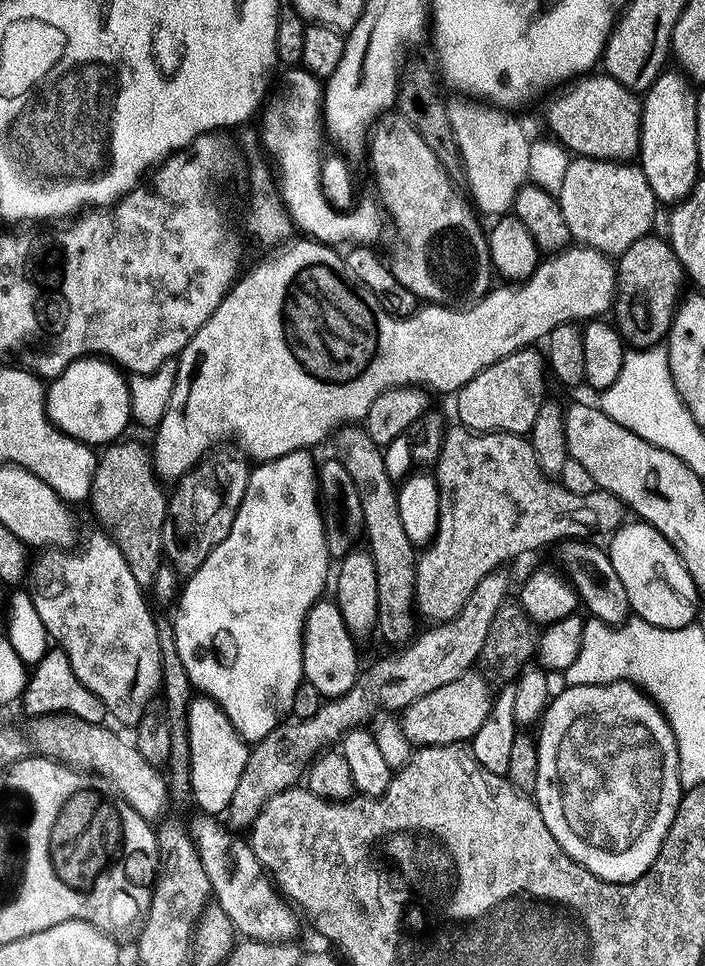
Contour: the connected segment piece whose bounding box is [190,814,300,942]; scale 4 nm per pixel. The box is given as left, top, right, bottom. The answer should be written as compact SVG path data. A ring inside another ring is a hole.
M207 814L197 815L197 820L190 824L190 835L195 841L197 856L201 859L202 869L205 870L212 887L211 895L215 903L230 918L233 928L241 937L250 940L278 940L288 942L299 930L300 924L296 921L298 912L295 907L278 891L275 883L266 875L266 869L258 862L256 855L252 853L252 845L247 839L232 840L233 833L219 819Z

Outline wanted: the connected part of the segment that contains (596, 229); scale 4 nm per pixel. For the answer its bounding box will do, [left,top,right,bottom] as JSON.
[558,156,658,258]

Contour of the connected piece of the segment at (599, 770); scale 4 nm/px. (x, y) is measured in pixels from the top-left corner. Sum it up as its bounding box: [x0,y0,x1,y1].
[534,680,682,884]

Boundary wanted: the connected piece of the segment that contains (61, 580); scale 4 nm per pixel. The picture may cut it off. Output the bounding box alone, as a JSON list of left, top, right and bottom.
[26,530,161,726]

